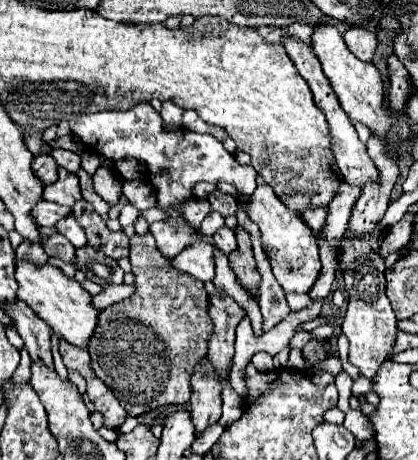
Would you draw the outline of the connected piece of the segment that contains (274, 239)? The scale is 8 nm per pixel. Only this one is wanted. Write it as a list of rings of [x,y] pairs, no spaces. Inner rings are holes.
[[[267,184],[257,186],[251,196],[237,194],[237,202],[243,206],[243,210],[247,210],[247,216],[251,216],[251,220],[259,226],[263,250],[267,252],[273,276],[281,284],[281,288],[285,292],[297,294],[309,292],[321,270],[319,248],[311,228],[307,228],[307,224],[295,212],[291,212],[281,200],[277,200],[275,192]]]

